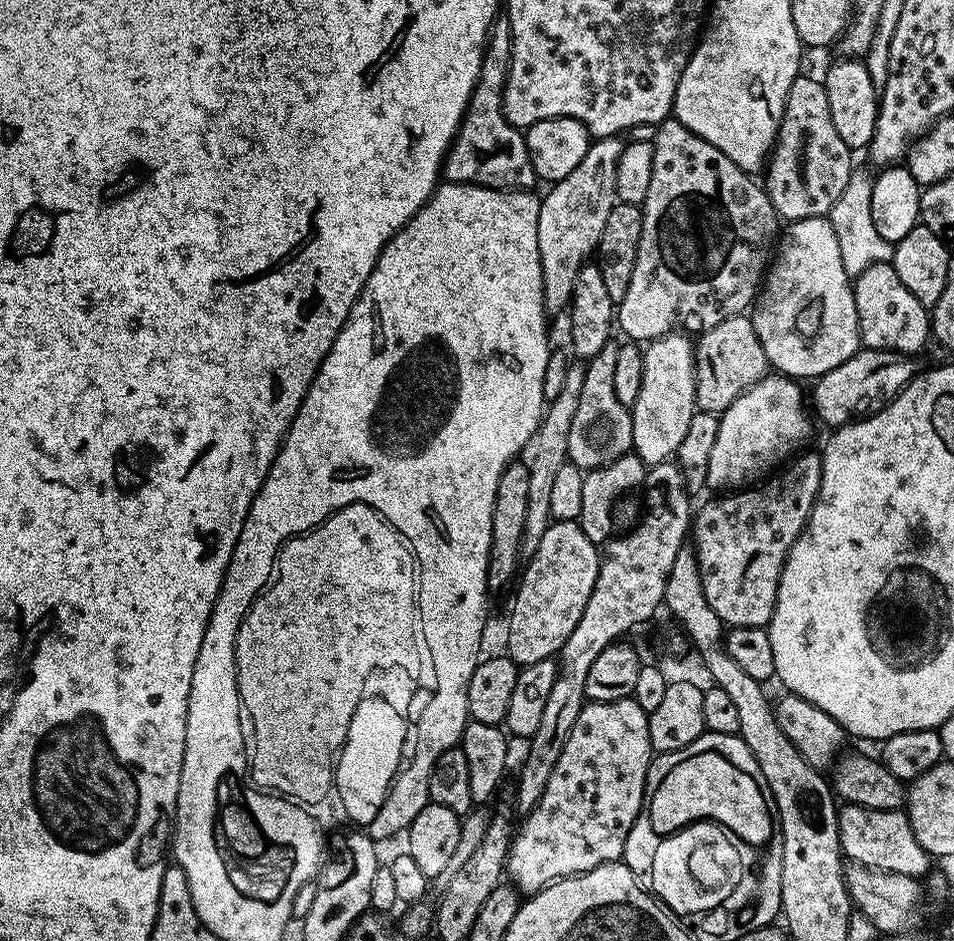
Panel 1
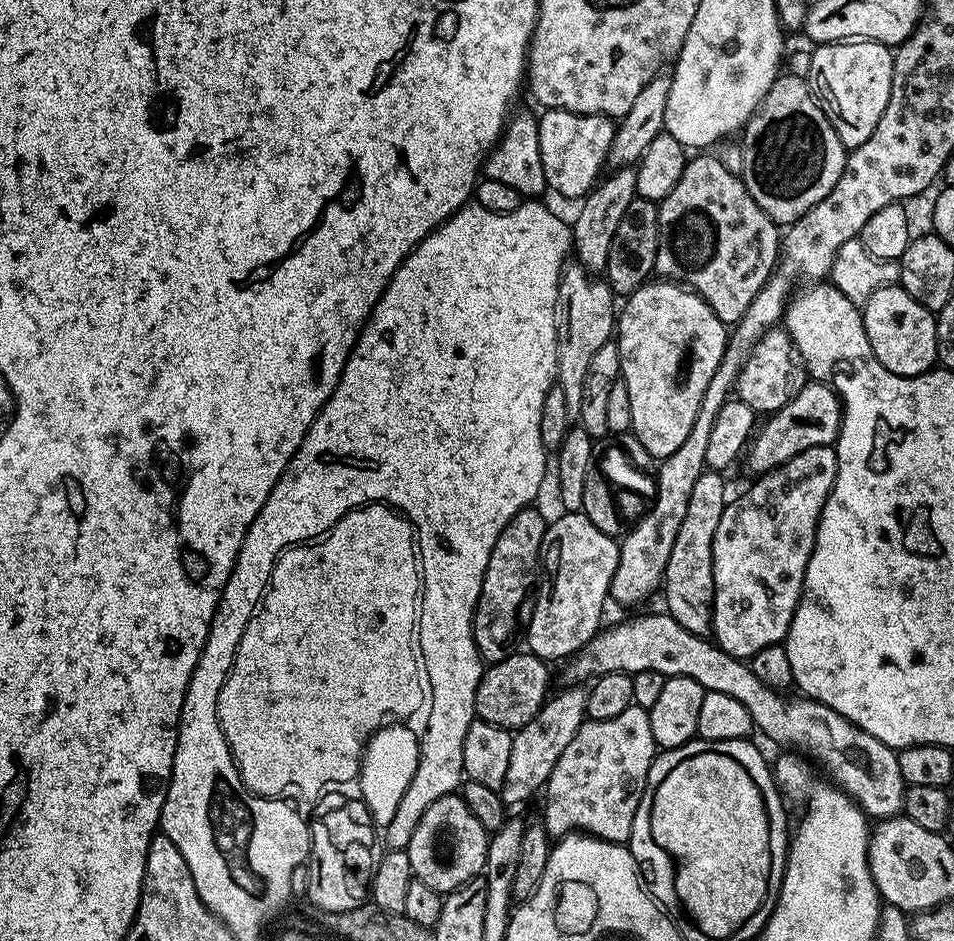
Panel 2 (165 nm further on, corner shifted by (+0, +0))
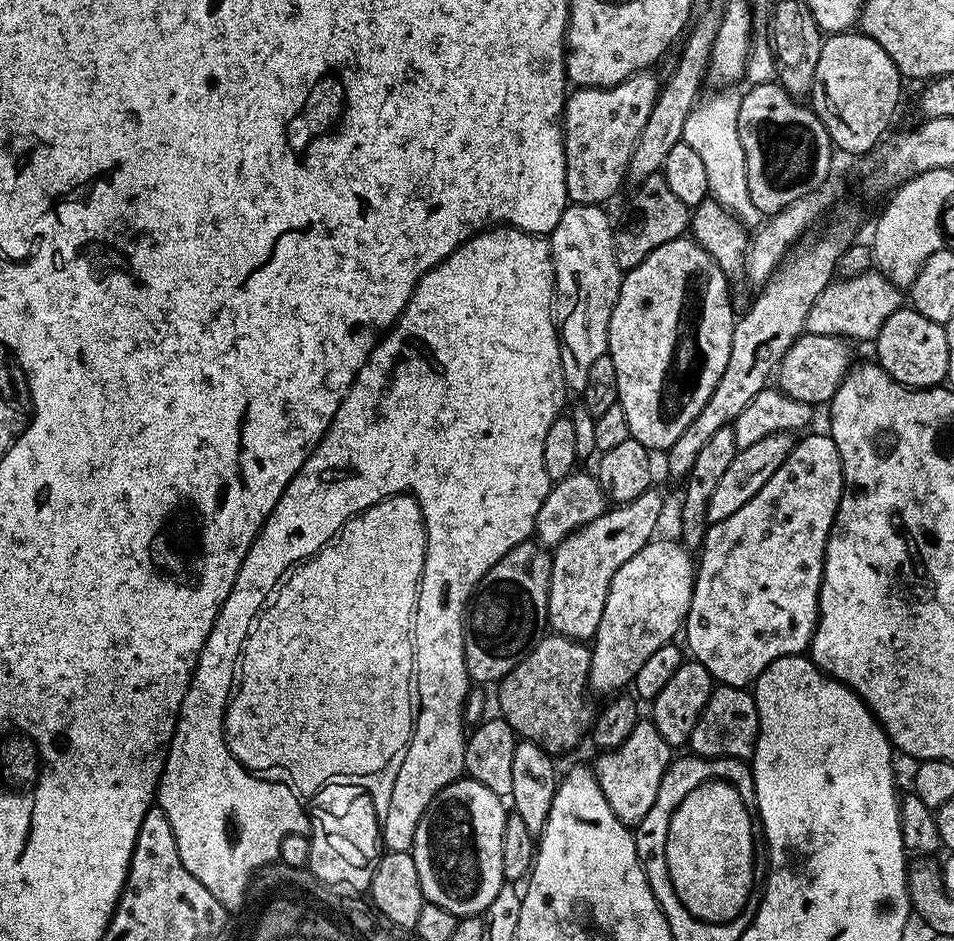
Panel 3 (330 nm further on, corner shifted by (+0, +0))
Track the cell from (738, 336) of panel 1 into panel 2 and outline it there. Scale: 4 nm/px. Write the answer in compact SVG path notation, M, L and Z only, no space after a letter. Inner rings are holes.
M783 326L768 329L762 334L751 354L746 358L736 379L735 399L746 402L758 414L777 412L806 383L806 372L798 363L794 342L788 337L788 329Z

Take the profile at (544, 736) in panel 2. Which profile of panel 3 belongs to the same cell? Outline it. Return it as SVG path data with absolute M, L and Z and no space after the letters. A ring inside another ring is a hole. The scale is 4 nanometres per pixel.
M653 539L645 548L638 550L630 562L626 562L614 574L610 582L610 590L606 594L606 606L602 610L602 622L598 622L598 630L591 641L592 661L588 686L593 693L608 692L616 694L627 689L632 679L638 674L639 668L662 646L673 643L684 627L688 616L688 607L692 601L692 585L694 583L694 560L689 549L683 543L672 540Z

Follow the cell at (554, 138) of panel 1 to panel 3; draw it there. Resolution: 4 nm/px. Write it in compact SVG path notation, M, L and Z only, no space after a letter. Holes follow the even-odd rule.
M652 70L635 72L628 80L609 88L577 87L567 93L562 123L566 154L566 190L571 203L607 205L607 200L626 184L634 146L642 134L642 126L646 126L646 118L650 118L650 112L654 110L654 102L660 97L662 80L654 73Z

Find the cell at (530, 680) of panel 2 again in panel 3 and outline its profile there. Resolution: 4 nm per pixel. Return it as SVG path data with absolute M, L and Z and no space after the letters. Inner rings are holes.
M555 634L544 635L528 656L522 658L522 662L518 662L518 666L514 666L514 670L499 681L495 689L496 700L500 703L499 715L514 729L520 740L534 742L549 754L570 751L583 736L585 739L586 729L594 719L593 709L584 708L584 695L590 692L588 675L591 661L592 649L587 643Z

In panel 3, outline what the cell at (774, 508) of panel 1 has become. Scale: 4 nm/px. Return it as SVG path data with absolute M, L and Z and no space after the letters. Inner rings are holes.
M831 435L807 436L800 438L805 440L797 439L793 443L786 462L774 470L770 482L766 482L742 510L717 524L709 523L704 534L682 636L688 639L686 648L691 659L706 666L713 681L720 684L748 688L770 662L783 656L807 653L816 632L824 551L844 493L844 475L838 446Z

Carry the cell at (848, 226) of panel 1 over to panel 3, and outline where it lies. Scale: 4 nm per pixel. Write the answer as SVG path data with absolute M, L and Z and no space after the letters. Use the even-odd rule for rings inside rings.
M879 270L859 272L856 276L833 279L832 283L818 294L810 314L806 314L805 332L826 334L852 340L875 341L882 330L882 322L899 308L905 307L906 296L900 287L885 278ZM849 336L849 337L848 337ZM852 339L852 340L851 340Z

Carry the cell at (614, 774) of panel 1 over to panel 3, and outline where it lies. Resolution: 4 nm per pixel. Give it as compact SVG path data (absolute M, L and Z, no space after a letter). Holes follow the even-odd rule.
M644 718L634 726L630 738L626 738L622 746L597 755L594 763L596 780L600 783L606 802L610 802L610 810L614 810L616 817L624 824L638 825L642 818L646 818L646 814L650 814L650 806L654 806L654 798L658 798L658 786L674 759L672 752L673 745L668 744L662 734L658 734L651 719Z

